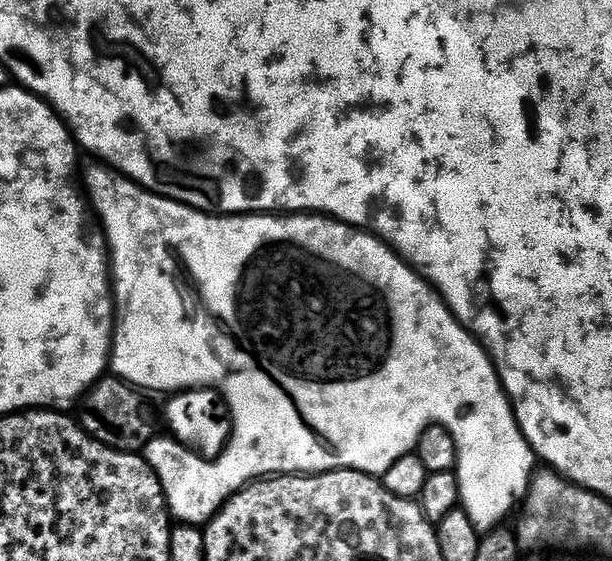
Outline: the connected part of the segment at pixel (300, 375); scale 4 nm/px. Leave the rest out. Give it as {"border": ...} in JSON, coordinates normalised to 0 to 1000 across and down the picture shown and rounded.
{"border":[[[212,321],[199,326],[203,332],[155,332],[145,346],[145,360],[152,369],[154,380],[168,387],[165,394],[167,408],[178,433],[178,474],[185,483],[185,529],[188,533],[188,594],[181,613],[181,635],[178,640],[180,658],[186,672],[206,677],[214,684],[235,681],[240,692],[252,692],[257,684],[356,684],[364,695],[371,695],[371,709],[381,713],[381,736],[384,736],[384,768],[373,786],[371,797],[377,802],[377,816],[358,820],[358,831],[342,827],[340,834],[348,834],[351,845],[361,841],[377,841],[377,848],[392,859],[395,866],[405,865],[412,856],[428,856],[438,848],[495,848],[503,841],[508,845],[531,845],[538,838],[587,838],[593,845],[608,848],[624,848],[645,822],[655,820],[665,809],[676,804],[678,793],[685,788],[688,770],[694,770],[698,759],[729,759],[735,774],[743,777],[743,815],[747,818],[747,850],[750,856],[750,891],[753,906],[763,916],[771,936],[783,948],[810,943],[815,930],[835,907],[843,907],[845,889],[859,875],[866,865],[868,840],[871,824],[877,820],[877,811],[868,800],[861,781],[851,770],[848,752],[842,745],[842,731],[835,724],[835,713],[815,677],[815,661],[810,660],[802,633],[791,619],[784,617],[773,601],[768,588],[752,578],[743,561],[730,551],[730,540],[719,531],[716,522],[673,476],[667,474],[639,442],[629,437],[611,415],[588,414],[578,401],[562,399],[549,390],[533,385],[346,385],[332,380],[330,374],[319,374],[312,367],[302,367],[296,360],[281,360],[278,353],[263,353],[258,346],[245,346],[222,324]]]}

